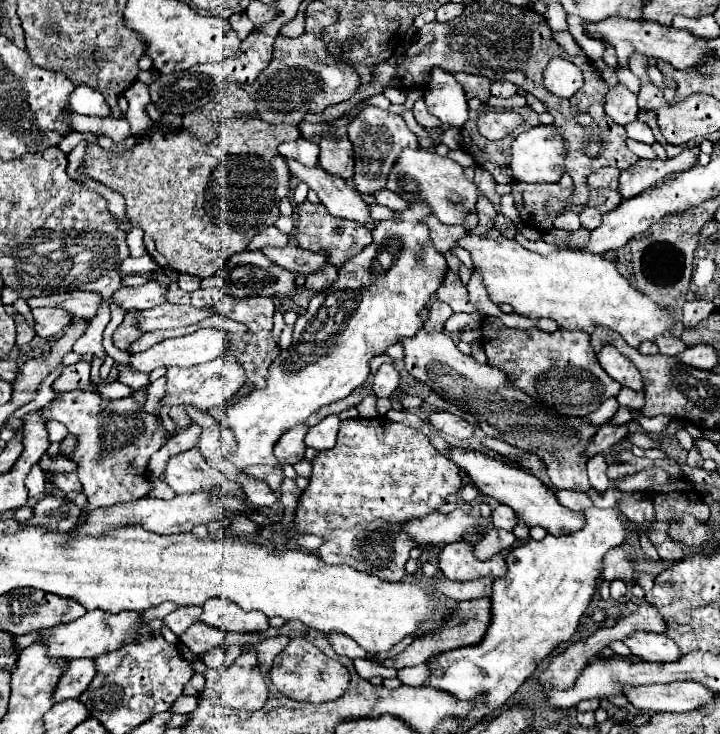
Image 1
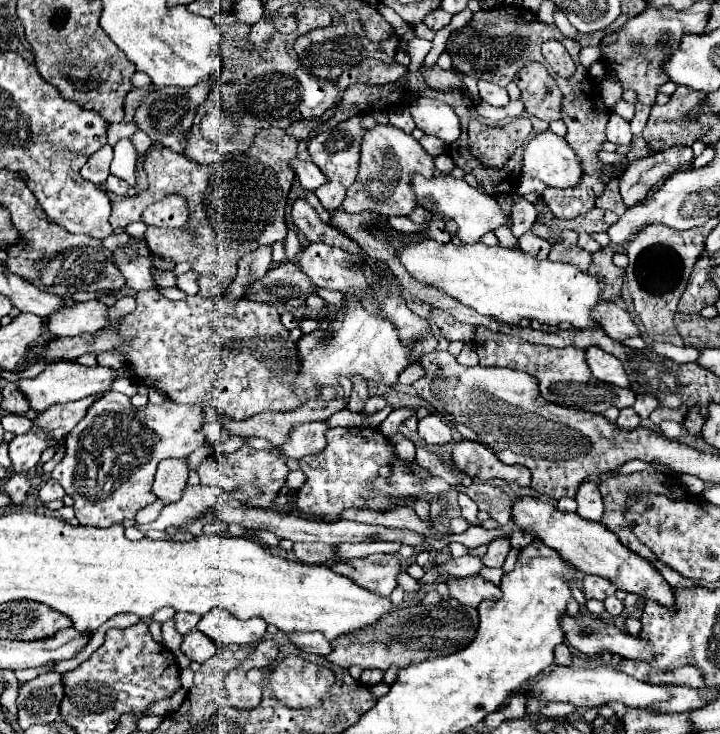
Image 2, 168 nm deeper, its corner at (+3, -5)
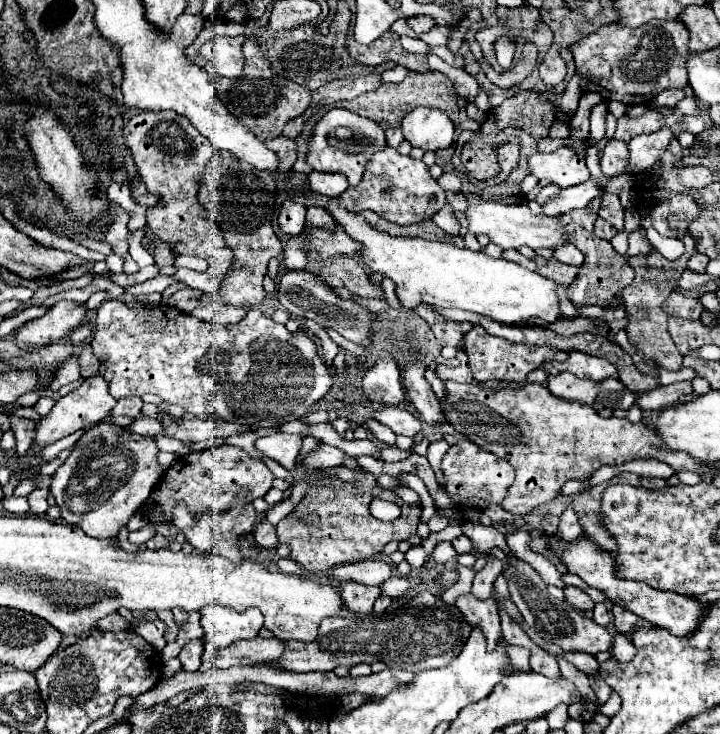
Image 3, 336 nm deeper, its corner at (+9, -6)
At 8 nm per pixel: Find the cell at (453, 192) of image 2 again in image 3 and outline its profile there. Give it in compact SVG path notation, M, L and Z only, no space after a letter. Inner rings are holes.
M471 203L469 209L465 211L465 215L469 217L469 233L477 235L477 233L485 233L491 237L491 243L503 247L503 249L511 249L511 247L521 247L527 245L531 249L559 249L563 245L567 245L567 235L565 235L565 227L553 219L553 217L545 217L545 215L533 215L531 209L527 205L501 205L501 203Z

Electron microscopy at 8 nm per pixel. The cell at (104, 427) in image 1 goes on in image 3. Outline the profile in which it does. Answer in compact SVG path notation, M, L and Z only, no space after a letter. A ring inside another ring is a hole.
M101 423L101 425L85 431L85 435L77 441L77 449L51 477L51 495L57 499L57 505L61 507L61 517L69 525L81 527L89 537L117 539L119 529L131 519L131 515L135 515L139 511L139 507L149 497L151 487L155 487L155 483L161 479L163 469L161 469L161 465L155 465L157 451L159 449L151 437L127 435L117 425Z

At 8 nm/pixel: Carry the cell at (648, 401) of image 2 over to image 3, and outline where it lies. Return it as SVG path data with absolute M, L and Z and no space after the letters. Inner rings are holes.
M689 381L671 383L671 385L657 387L657 389L653 389L653 391L643 393L641 399L637 399L637 405L639 405L643 411L659 411L659 409L665 409L665 407L677 405L677 401L679 401L683 395L691 395L691 393L693 393L693 387L691 387Z

